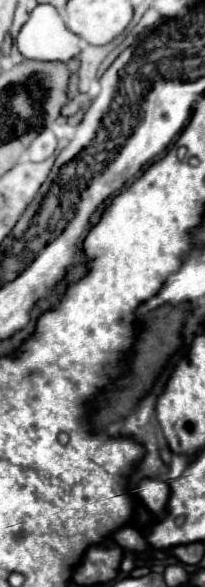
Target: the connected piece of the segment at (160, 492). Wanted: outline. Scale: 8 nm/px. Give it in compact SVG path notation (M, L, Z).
M144 479L138 485L138 497L146 503L146 507L154 513L164 513L170 497L170 485L158 479Z

